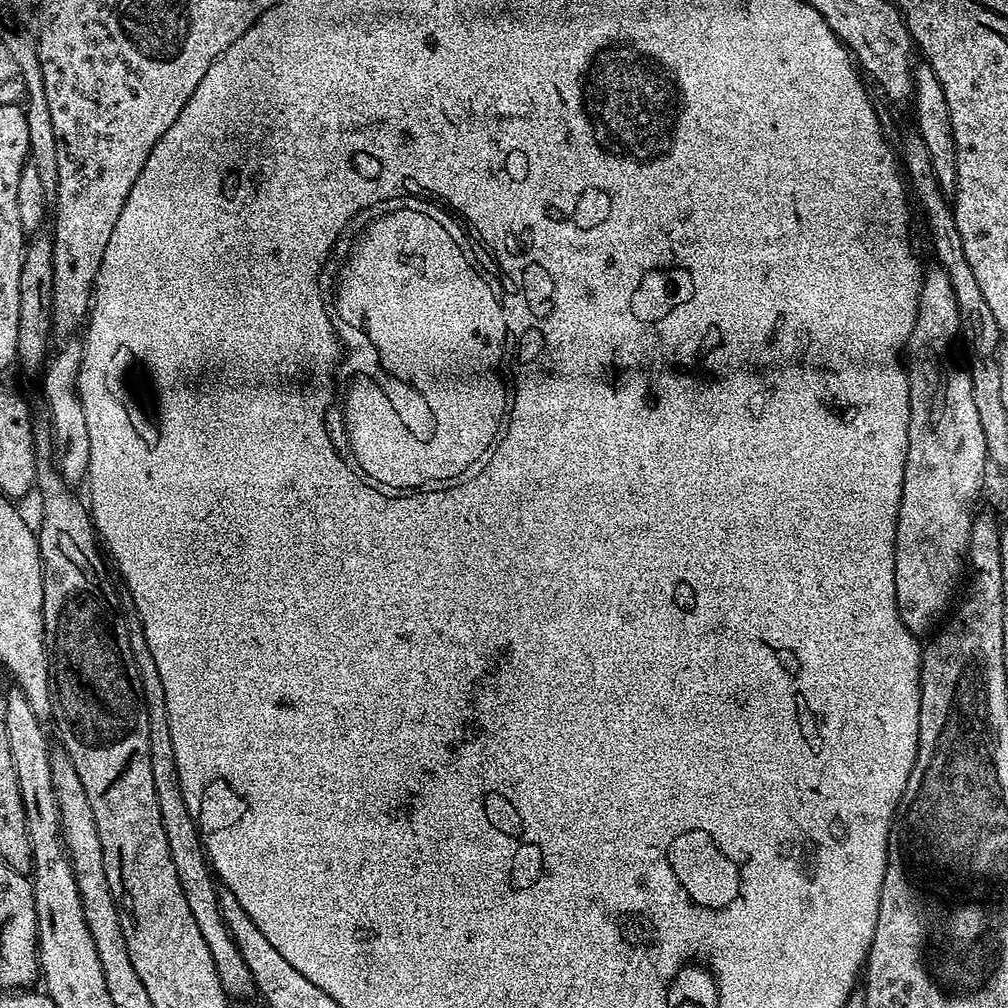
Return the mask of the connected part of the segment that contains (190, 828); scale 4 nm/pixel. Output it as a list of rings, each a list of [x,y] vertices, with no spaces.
[[[117,587],[116,597],[119,602],[120,614],[126,622],[130,652],[134,655],[134,664],[142,681],[143,701],[146,702],[147,710],[147,742],[150,743],[150,768],[153,771],[154,792],[158,797],[159,814],[162,816],[167,846],[170,847],[170,858],[174,863],[174,870],[177,871],[178,882],[181,883],[182,894],[185,895],[194,922],[197,923],[198,930],[201,931],[202,938],[205,939],[210,949],[210,956],[214,960],[215,970],[218,971],[219,981],[222,982],[224,992],[232,998],[236,998],[238,995],[252,994],[255,989],[253,976],[221,916],[218,886],[211,865],[204,853],[195,817],[185,804],[181,784],[178,782],[173,739],[170,735],[169,714],[166,711],[165,691],[159,677],[158,666],[155,665],[150,646],[146,643],[141,615],[138,614],[134,598],[131,597],[128,588]]]

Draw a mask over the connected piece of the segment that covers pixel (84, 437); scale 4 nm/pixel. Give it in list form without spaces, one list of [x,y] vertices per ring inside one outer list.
[[[68,342],[61,348],[64,349],[57,356],[55,353],[51,357],[42,374],[44,400],[48,403],[46,412],[52,422],[52,455],[56,469],[60,471],[60,477],[65,482],[83,481],[90,466],[90,429],[86,426],[86,410],[82,410],[76,383],[84,357],[84,345],[80,342]]]

